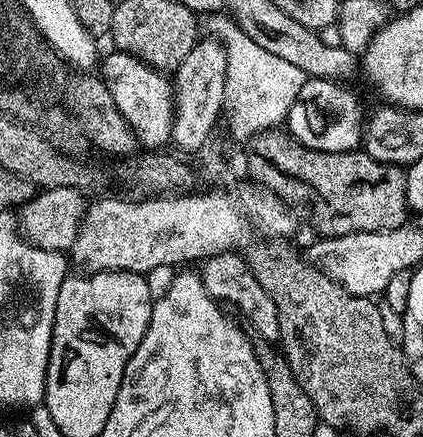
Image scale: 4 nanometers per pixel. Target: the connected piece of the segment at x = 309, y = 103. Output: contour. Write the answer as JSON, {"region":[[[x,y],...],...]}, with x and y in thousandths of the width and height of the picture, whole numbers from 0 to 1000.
{"region":[[[728,178],[712,213],[702,213],[702,231],[693,231],[683,265],[683,304],[704,327],[778,350],[837,346],[851,334],[863,254],[849,247],[846,231],[811,199],[818,197],[787,181]]]}

